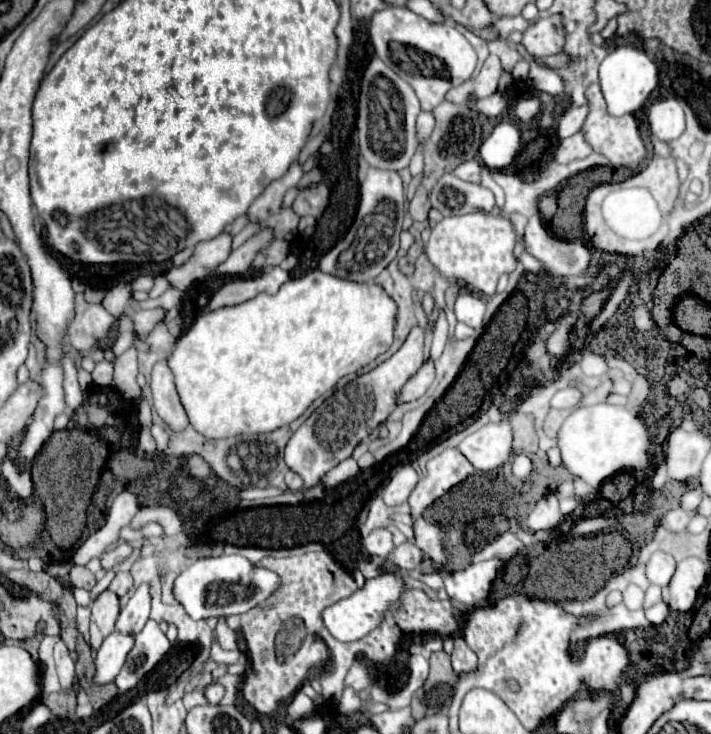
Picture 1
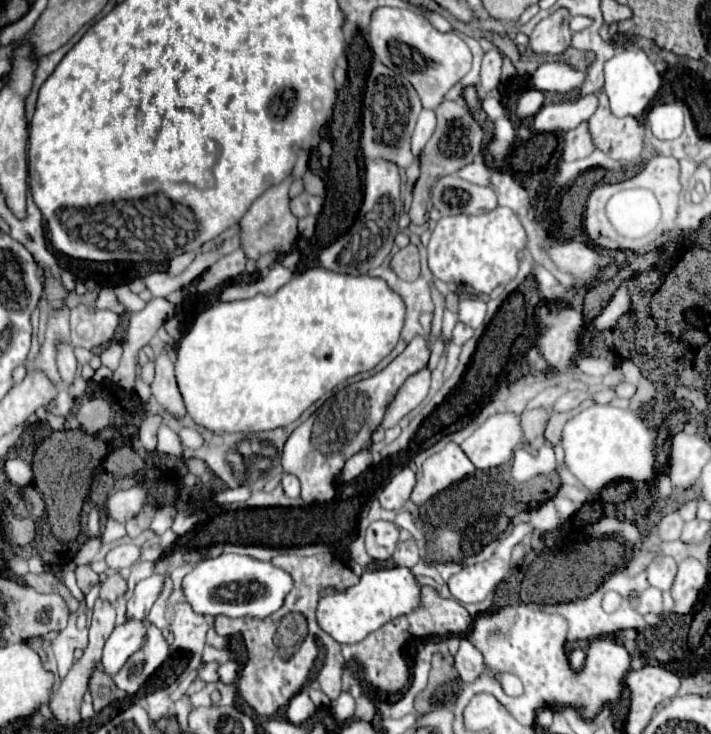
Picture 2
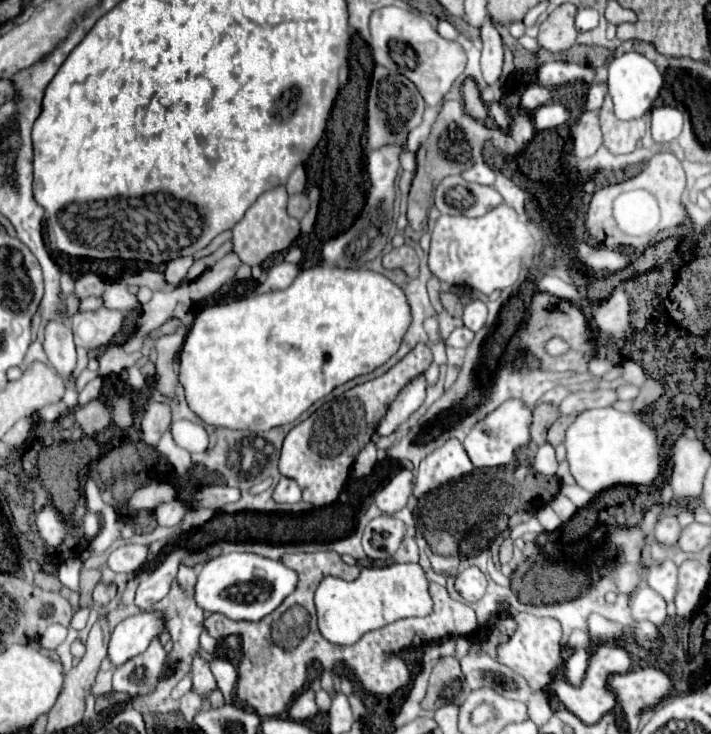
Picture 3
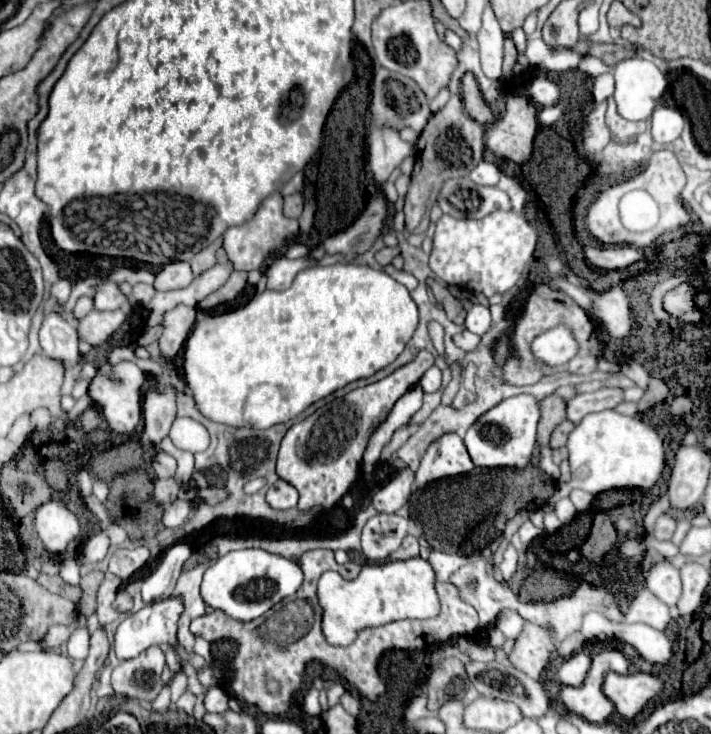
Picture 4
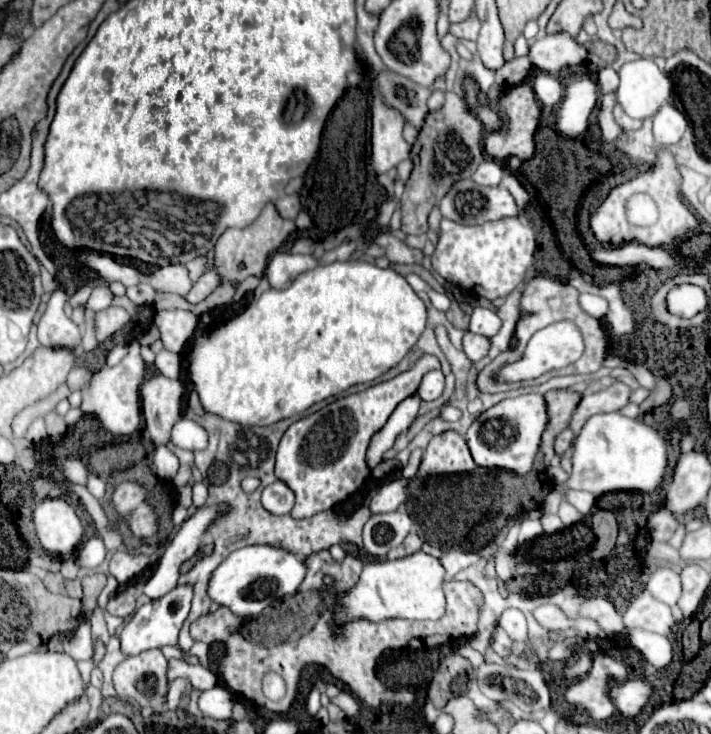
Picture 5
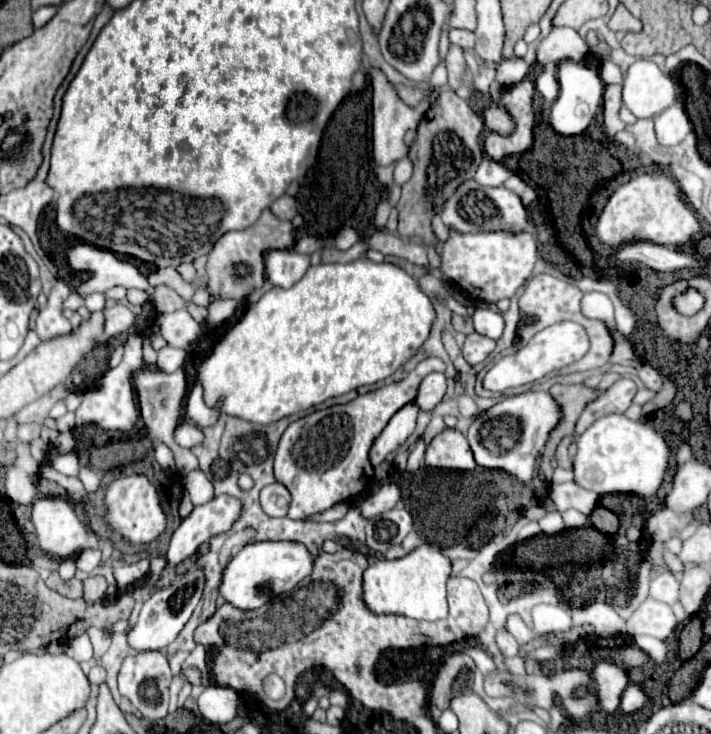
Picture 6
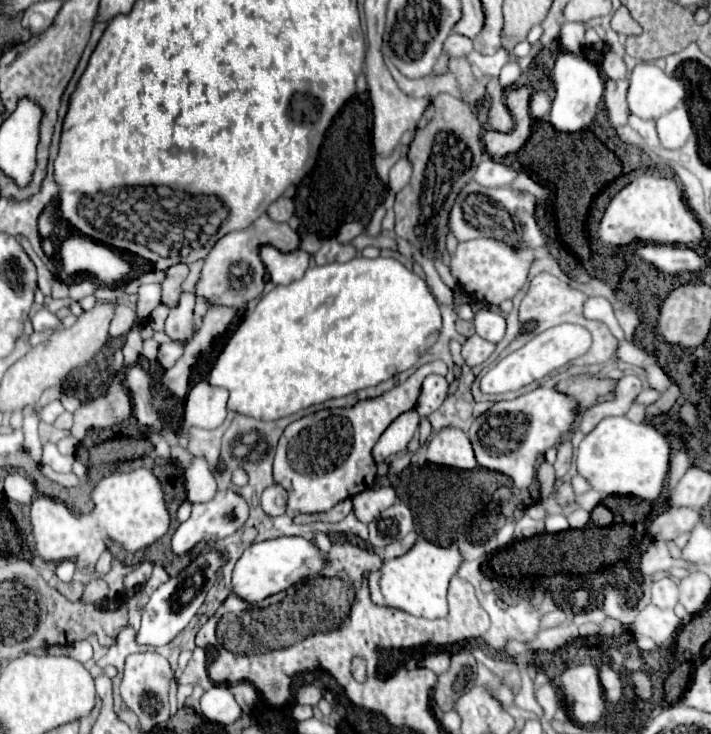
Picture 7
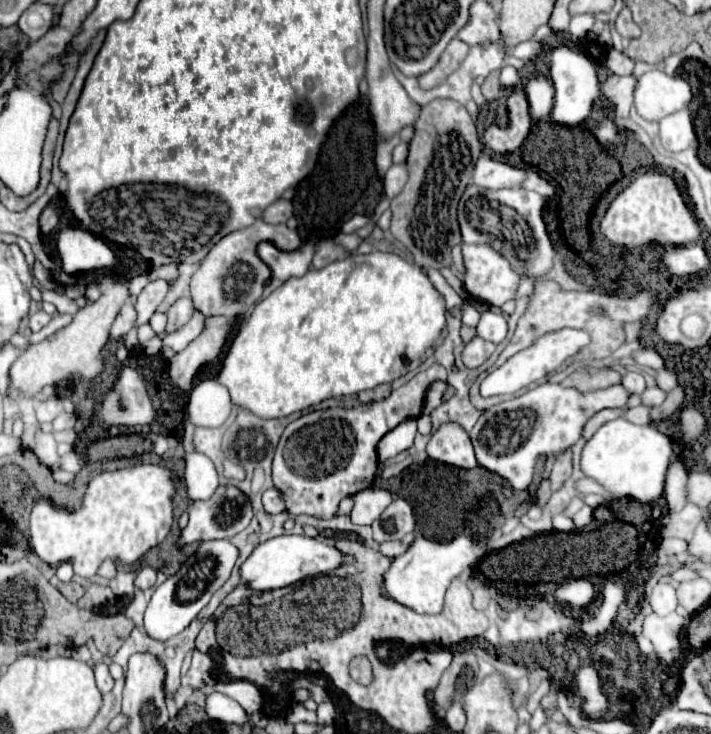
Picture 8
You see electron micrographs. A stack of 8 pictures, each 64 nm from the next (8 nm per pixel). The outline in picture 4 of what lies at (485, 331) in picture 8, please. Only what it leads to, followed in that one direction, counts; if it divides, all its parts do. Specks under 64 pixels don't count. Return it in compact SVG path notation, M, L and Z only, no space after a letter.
M474 304L474 306L468 310L468 314L466 314L464 326L466 326L470 332L482 336L484 332L488 332L490 322L492 322L490 310L488 310L486 306L482 306L482 304Z

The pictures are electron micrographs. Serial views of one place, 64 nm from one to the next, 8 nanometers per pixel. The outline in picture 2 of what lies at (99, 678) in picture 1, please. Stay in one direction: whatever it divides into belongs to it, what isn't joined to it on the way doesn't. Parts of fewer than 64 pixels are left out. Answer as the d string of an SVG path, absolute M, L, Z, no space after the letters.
M130 620L114 628L114 632L104 644L104 652L100 660L104 666L104 674L114 676L124 666L128 656L140 650L140 644L144 642L144 628L146 624L140 624L136 620Z

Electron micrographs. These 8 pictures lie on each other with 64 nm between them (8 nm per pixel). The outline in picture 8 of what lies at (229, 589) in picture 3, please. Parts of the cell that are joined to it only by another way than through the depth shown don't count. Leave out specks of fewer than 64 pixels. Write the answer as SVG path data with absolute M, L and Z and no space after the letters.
M284 534L284 536L276 536L272 540L262 542L260 546L256 546L252 550L252 554L248 556L248 560L240 566L240 578L246 588L254 590L256 594L262 594L268 590L290 586L290 582L294 584L294 582L304 580L308 576L326 574L344 562L348 562L348 556L344 556L340 550L336 550L328 542L314 540L308 536Z

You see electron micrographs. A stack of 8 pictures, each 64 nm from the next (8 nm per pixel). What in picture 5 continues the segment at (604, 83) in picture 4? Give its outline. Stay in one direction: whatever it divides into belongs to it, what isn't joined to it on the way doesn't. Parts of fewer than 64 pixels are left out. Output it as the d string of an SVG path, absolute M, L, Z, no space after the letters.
M612 66L604 68L602 72L598 72L598 94L600 96L614 92L616 84L618 84L618 74L616 74L616 70Z

